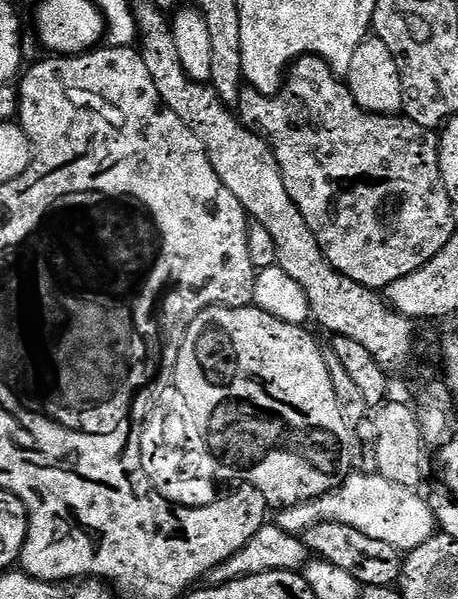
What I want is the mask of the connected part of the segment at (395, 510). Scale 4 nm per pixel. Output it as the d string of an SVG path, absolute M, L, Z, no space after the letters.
M353 472L337 490L331 490L330 493L322 495L321 498L311 498L308 502L303 502L297 506L283 507L277 513L280 515L274 518L274 522L286 532L301 536L310 528L323 522L346 524L350 528L358 528L358 532L366 532L366 536L371 536L373 540L382 540L385 544L398 548L401 552L407 552L426 544L426 540L430 540L438 530L436 517L429 499L427 497L419 498L416 493L417 491L413 487L394 484L394 480L386 480L379 472L375 474Z

